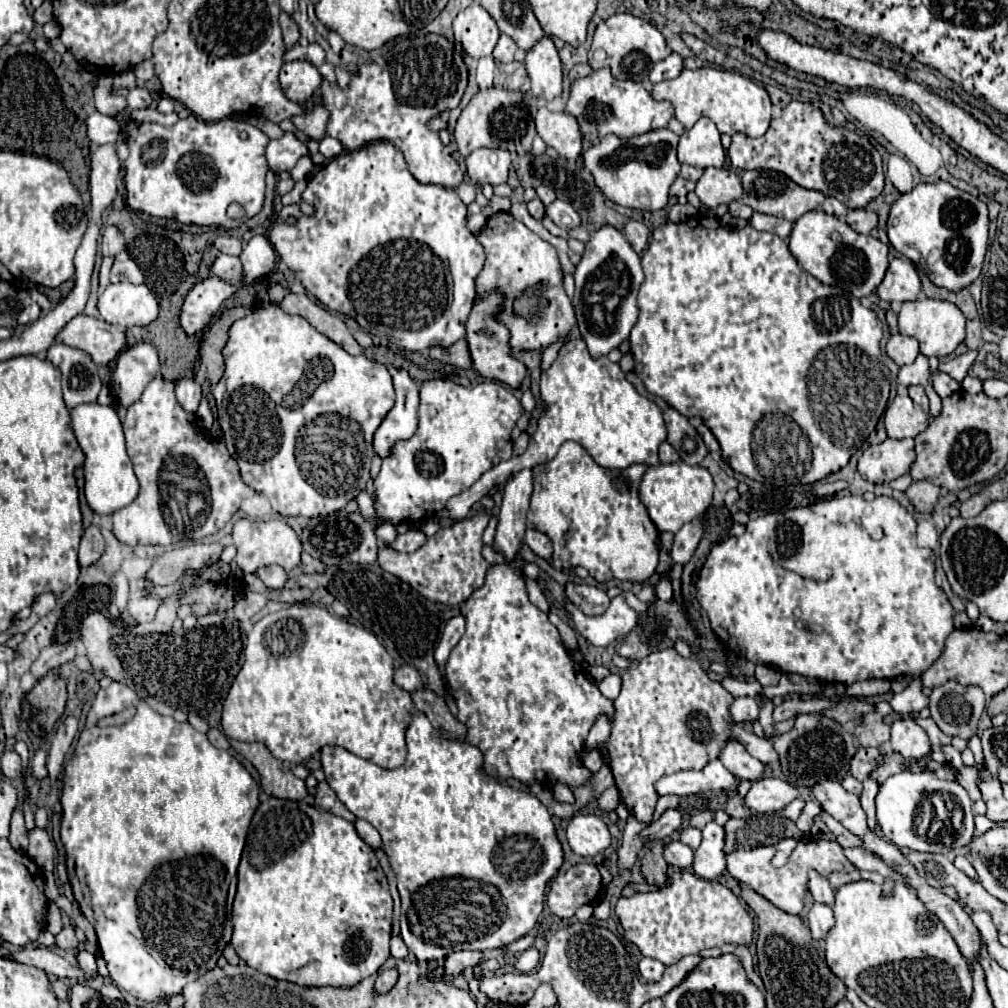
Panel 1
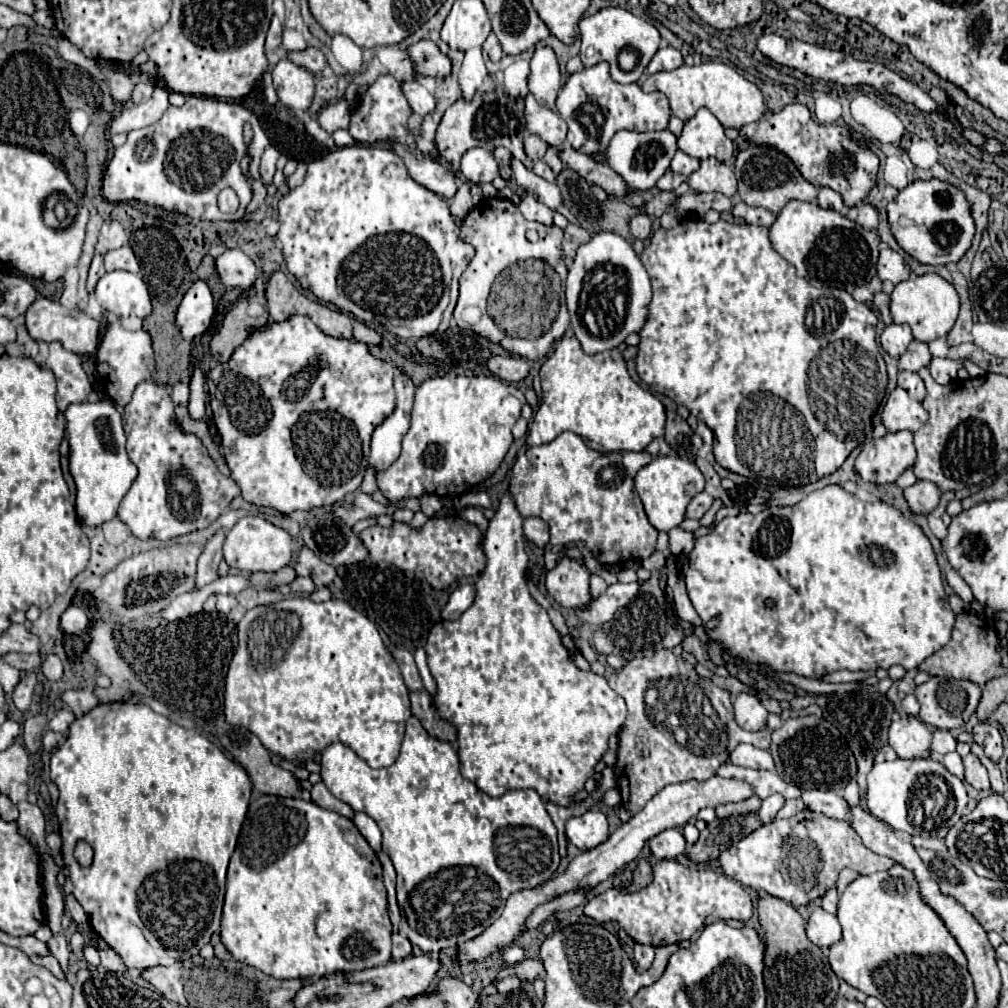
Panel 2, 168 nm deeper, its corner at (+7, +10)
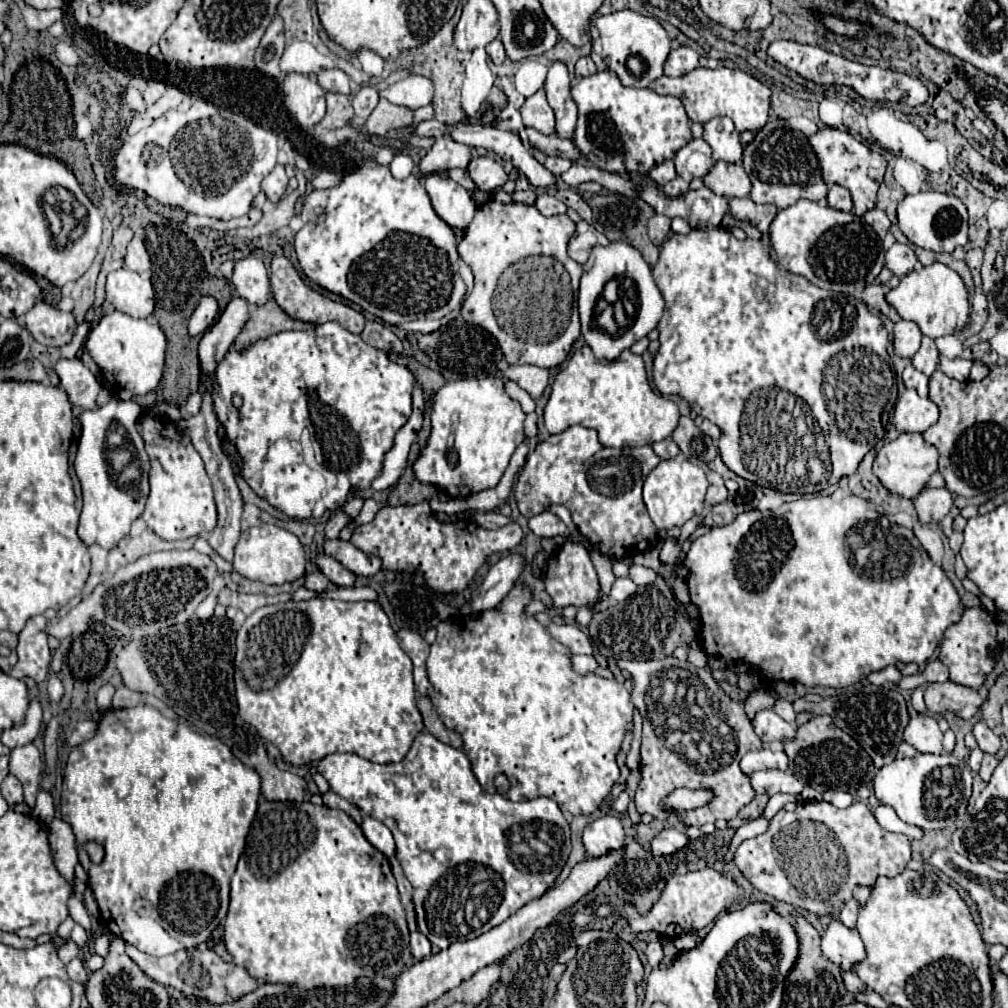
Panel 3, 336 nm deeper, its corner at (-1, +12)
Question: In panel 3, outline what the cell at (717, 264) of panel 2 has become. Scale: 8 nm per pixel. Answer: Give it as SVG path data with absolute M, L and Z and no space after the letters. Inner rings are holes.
M712 228L712 230L690 230L688 234L670 234L660 248L660 258L652 268L654 280L666 300L664 316L658 322L658 332L660 332L660 348L654 356L654 370L652 378L656 388L668 396L668 394L678 394L682 396L694 412L698 412L702 418L714 422L720 430L720 456L724 464L736 472L738 476L756 482L766 488L776 488L778 492L796 492L796 494L808 494L808 492L818 492L824 490L832 484L836 484L840 478L850 476L860 460L870 452L876 442L884 436L884 428L890 419L891 411L897 401L897 384L892 386L892 366L890 366L890 356L886 352L888 344L888 332L882 324L882 320L868 310L868 306L856 298L846 298L844 294L822 290L814 286L808 278L790 274L788 270L782 270L774 260L772 260L772 244L764 240L738 240L734 238L726 228ZM782 388L782 390L780 390ZM891 388L891 390L890 390ZM788 390L788 392L786 392ZM792 392L792 394L790 394ZM888 396L890 396L888 400ZM886 402L888 402L886 404ZM884 404L886 404L884 408ZM882 408L884 411L882 413ZM880 414L881 422L880 424ZM852 422L852 424L850 424ZM804 424L808 430L804 430ZM804 430L804 432L802 432ZM814 432L824 432L824 438L814 438ZM830 452L830 456L828 456ZM814 464L820 464L818 470Z

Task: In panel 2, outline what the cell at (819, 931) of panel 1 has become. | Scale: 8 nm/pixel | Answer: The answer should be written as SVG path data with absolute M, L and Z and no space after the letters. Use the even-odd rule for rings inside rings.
M816 908L806 924L806 934L812 944L818 944L820 948L830 948L830 944L842 940L842 930L838 924L838 918L824 912L822 908Z

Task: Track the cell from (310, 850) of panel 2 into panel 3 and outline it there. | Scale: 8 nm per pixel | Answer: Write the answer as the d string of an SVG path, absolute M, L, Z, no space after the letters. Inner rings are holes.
M262 800L258 804L256 818L252 822L250 834L246 838L246 850L240 856L238 868L232 876L232 892L230 892L230 910L224 924L224 942L226 950L232 954L234 964L244 966L254 978L272 984L298 984L302 988L316 986L344 986L354 982L358 976L398 976L406 964L410 962L410 944L408 944L408 926L406 914L400 902L400 894L396 888L396 880L392 876L390 864L382 852L378 852L364 836L362 828L342 810L328 806L314 806L312 802L268 802Z

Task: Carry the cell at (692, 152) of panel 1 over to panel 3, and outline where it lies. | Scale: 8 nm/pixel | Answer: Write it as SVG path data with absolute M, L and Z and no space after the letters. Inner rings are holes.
M718 116L718 118L712 118L710 122L706 122L702 138L712 148L714 160L724 160L724 162L742 160L742 146L738 140L738 132L730 118Z

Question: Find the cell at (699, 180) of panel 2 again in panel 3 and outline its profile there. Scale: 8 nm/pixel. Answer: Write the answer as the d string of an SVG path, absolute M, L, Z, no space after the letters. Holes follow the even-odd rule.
M724 160L716 162L714 168L704 176L704 184L726 198L742 198L752 190L750 178L744 172L742 164L730 164Z

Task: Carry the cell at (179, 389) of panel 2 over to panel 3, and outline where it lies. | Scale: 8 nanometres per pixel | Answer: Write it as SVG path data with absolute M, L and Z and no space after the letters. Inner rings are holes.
M192 392L192 394L186 398L184 412L190 414L190 416L198 414L198 410L200 410L200 402L202 402L202 394L200 394L200 392Z

